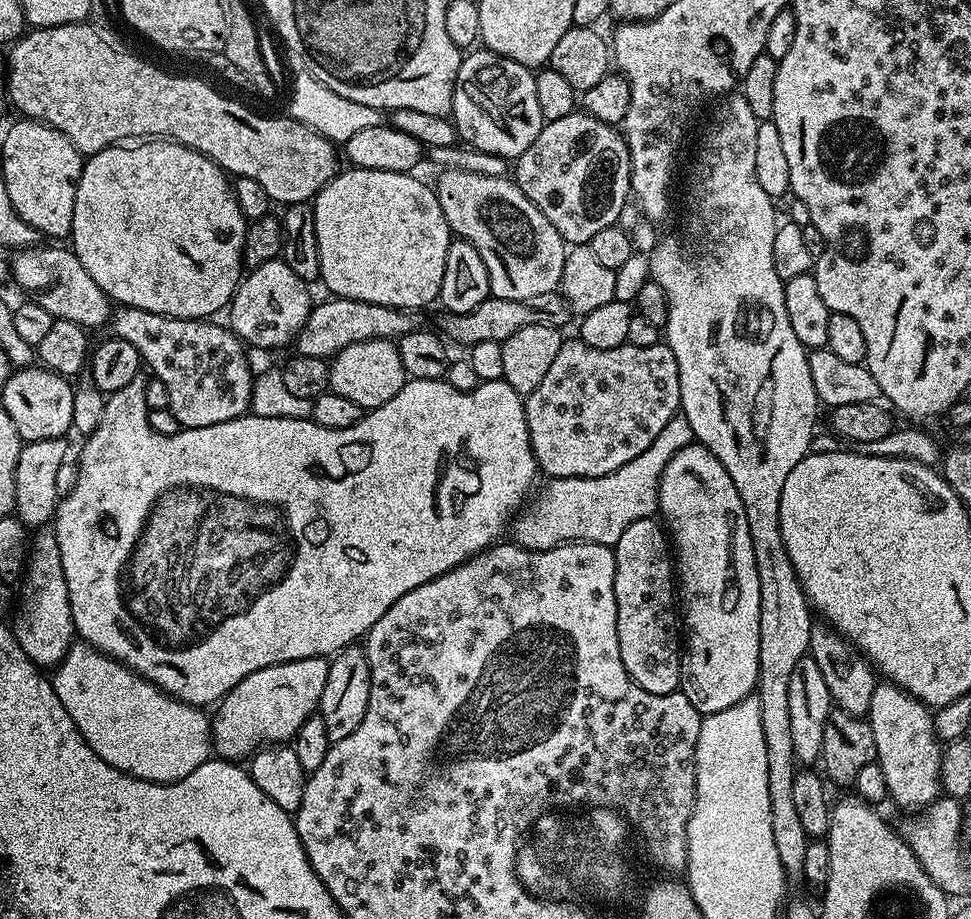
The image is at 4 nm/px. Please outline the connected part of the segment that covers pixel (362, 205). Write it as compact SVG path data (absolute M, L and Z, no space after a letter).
M349 167L348 172L337 171L331 182L324 187L314 198L312 209L314 210L314 230L318 234L318 258L320 259L320 280L329 288L333 297L345 296L351 300L362 302L374 302L382 306L399 308L401 310L424 310L427 304L437 303L440 287L442 286L442 274L446 270L446 254L452 245L454 234L448 228L446 214L442 214L442 206L438 202L435 191L428 188L419 180L416 174L407 172L391 172L390 170L366 170L365 168Z

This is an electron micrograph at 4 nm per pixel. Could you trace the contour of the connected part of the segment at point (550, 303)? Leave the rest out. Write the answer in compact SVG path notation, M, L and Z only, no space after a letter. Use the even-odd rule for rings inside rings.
M559 291L551 292L550 294L538 294L538 298L526 298L525 300L498 298L497 296L489 295L488 299L483 300L477 308L469 312L441 311L439 315L440 317L437 318L437 326L435 325L435 327L449 341L451 341L450 339L457 340L458 343L465 344L465 346L480 342L502 342L506 338L510 338L510 334L515 334L518 330L522 330L522 326L545 324L546 326L563 329L565 327L564 323L570 319L568 303L565 302Z

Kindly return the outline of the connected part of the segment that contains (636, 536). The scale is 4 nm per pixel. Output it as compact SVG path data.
M656 518L639 520L634 522L634 526L630 526L622 533L622 538L618 538L618 542L614 546L616 553L616 569L614 570L614 598L616 606L614 609L614 630L618 634L618 650L622 658L622 666L626 666L626 670L630 674L630 678L634 682L638 682L638 686L642 686L642 690L646 690L650 694L670 694L677 691L680 687L680 657L682 655L682 632L678 627L678 588L674 583L674 556L670 551L670 540L666 535L665 529L662 527L661 521Z

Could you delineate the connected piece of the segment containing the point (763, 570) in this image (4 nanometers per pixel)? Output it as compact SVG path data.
M732 94L724 102L717 110L716 121L705 134L692 164L684 229L680 236L668 236L657 242L656 249L650 252L649 270L651 279L662 286L668 299L668 320L663 324L662 336L678 362L680 412L686 422L690 422L690 430L698 443L706 446L706 450L726 466L726 474L730 474L734 481L738 498L742 498L742 506L746 510L750 542L754 546L754 566L760 583L758 682L754 695L760 703L762 738L766 738L770 827L774 830L774 846L778 846L778 858L782 858L784 871L800 874L804 870L802 861L806 859L810 837L802 826L798 809L794 807L792 779L798 771L798 761L794 754L794 737L790 734L790 678L794 678L800 659L809 655L814 612L803 583L794 570L794 562L790 562L790 554L786 554L786 542L782 540L780 529L780 507L782 486L786 486L790 470L794 470L794 466L798 466L813 447L816 411L821 411L822 405L816 397L814 378L810 378L809 349L798 342L790 327L784 281L778 278L778 270L774 270L778 209L773 197L762 190L758 174L754 174L758 121L754 110L746 106L744 96Z

